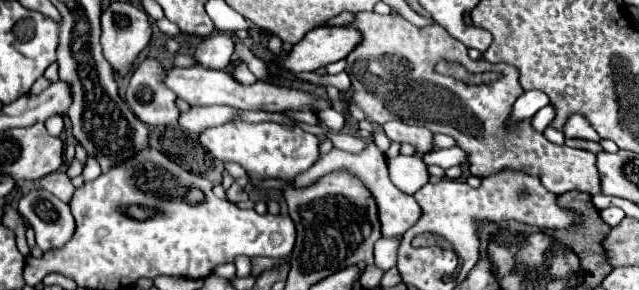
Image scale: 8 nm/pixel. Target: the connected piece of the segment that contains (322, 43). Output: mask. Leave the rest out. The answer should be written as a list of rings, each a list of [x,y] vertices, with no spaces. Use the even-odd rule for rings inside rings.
[[[321,26],[307,32],[301,44],[295,44],[279,62],[291,72],[313,72],[347,58],[361,40],[363,34],[355,26]]]

